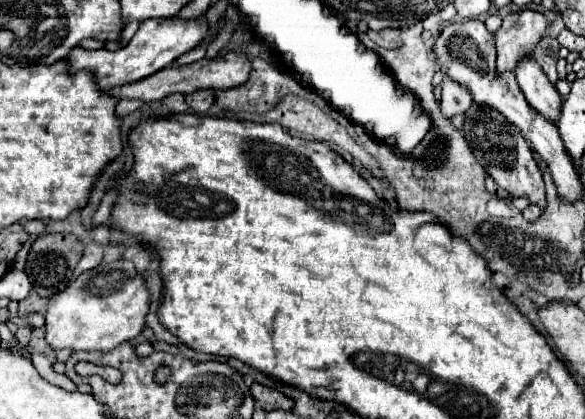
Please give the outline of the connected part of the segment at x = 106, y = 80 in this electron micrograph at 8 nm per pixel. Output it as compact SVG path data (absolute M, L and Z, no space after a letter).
M154 18L154 20L146 20L140 24L138 32L134 34L134 38L118 48L118 50L84 50L84 48L74 48L70 54L70 64L72 70L92 70L94 72L94 80L98 82L100 90L108 90L114 86L122 86L122 84L130 84L130 82L138 82L166 66L170 66L178 56L194 50L200 42L204 42L208 38L208 26L206 24L198 24L196 20L180 20L180 18Z

